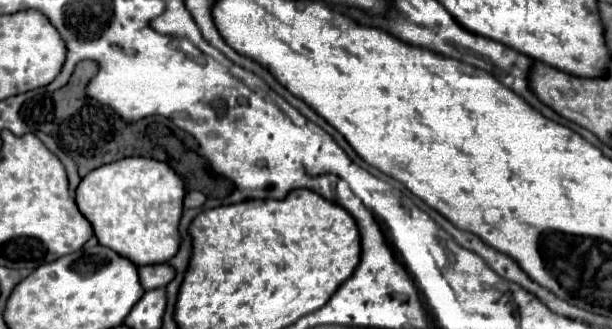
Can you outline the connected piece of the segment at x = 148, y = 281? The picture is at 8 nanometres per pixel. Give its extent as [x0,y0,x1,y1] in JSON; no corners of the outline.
[139,264,175,290]

